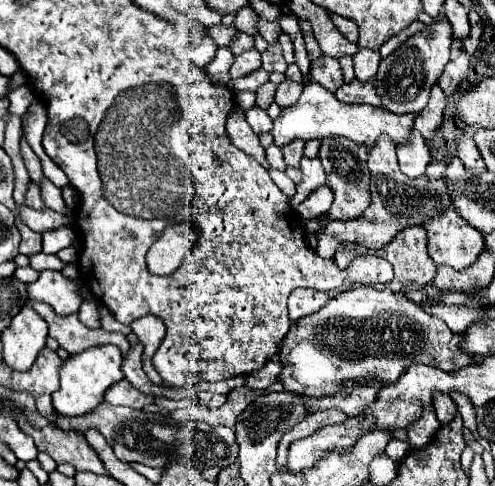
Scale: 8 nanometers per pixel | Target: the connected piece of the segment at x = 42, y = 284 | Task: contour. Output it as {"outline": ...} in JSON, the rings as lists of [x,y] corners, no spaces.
{"outline":[[[42,271],[36,283],[28,285],[30,301],[44,301],[54,307],[58,315],[78,313],[82,303],[80,281],[68,279],[60,271]]]}

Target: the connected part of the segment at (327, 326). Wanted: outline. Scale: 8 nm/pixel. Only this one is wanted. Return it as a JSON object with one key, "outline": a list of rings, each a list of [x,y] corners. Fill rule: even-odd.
{"outline":[[[358,287],[336,295],[320,311],[306,315],[292,325],[286,339],[282,339],[278,347],[278,357],[282,363],[280,377],[294,377],[294,391],[298,395],[318,399],[336,393],[340,383],[346,379],[378,377],[386,383],[394,383],[398,375],[410,367],[410,363],[426,363],[444,371],[456,371],[478,361],[476,355],[460,349],[462,335],[464,333],[452,333],[442,319],[426,313],[420,305],[412,303],[402,293],[394,293],[390,289],[376,291],[374,287]]]}

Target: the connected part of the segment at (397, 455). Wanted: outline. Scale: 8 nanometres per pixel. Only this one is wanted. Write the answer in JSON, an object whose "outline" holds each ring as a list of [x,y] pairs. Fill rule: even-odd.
{"outline":[[[390,439],[390,443],[387,444],[385,448],[385,453],[395,462],[399,463],[406,453],[409,451],[408,443],[400,441],[398,439]]]}

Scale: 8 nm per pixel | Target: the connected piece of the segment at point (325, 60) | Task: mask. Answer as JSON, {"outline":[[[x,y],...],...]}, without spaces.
{"outline":[[[320,57],[320,59],[312,61],[310,81],[320,83],[320,85],[326,87],[328,91],[336,93],[336,89],[344,83],[344,79],[342,79],[342,69],[340,69],[338,59],[332,59],[332,57]]]}

